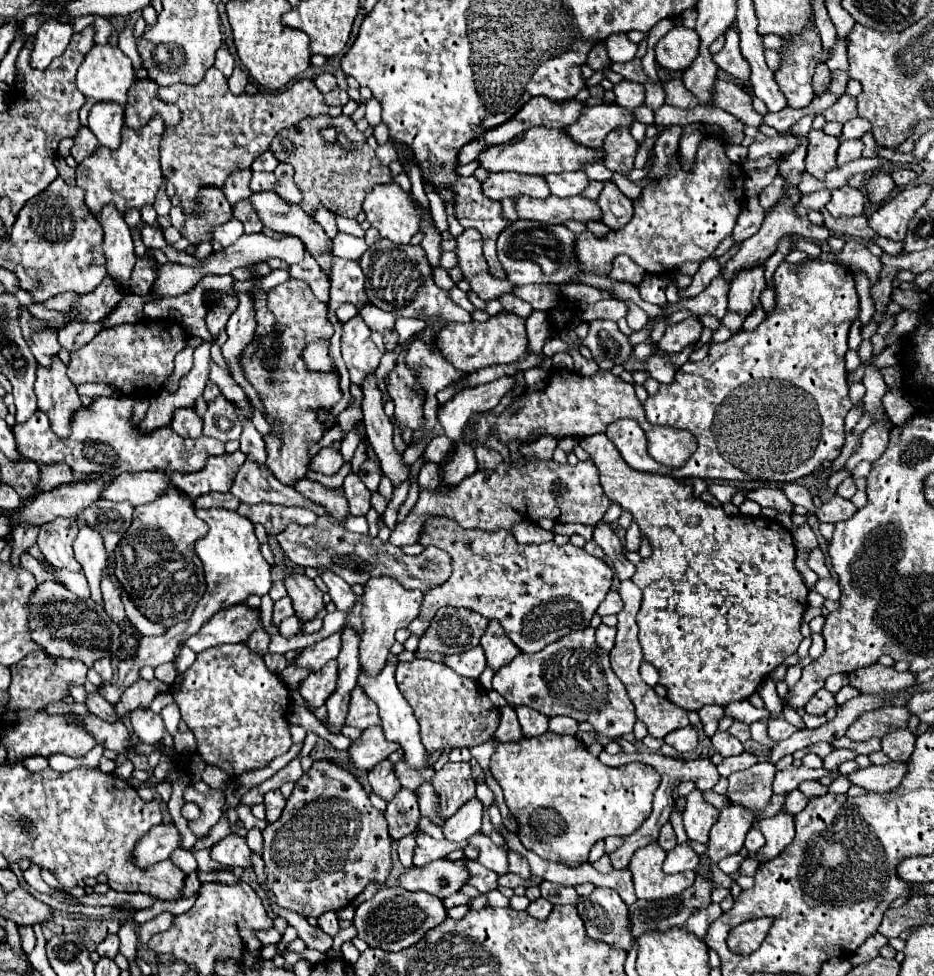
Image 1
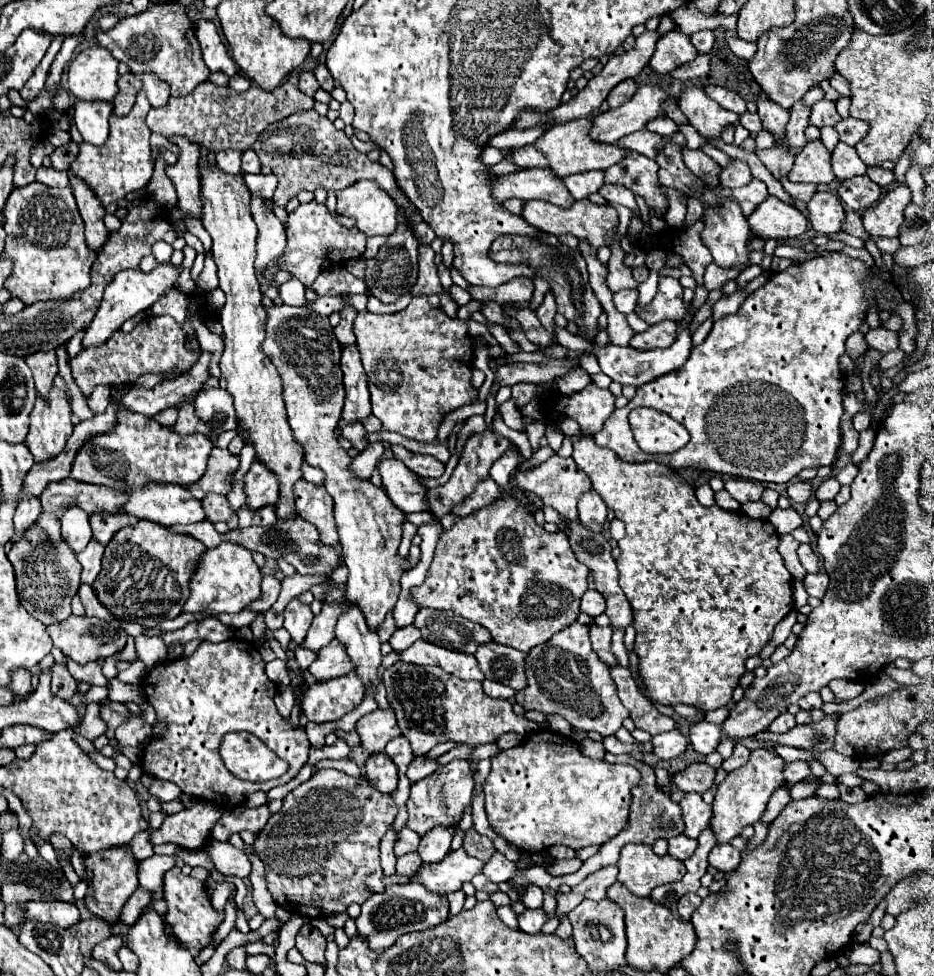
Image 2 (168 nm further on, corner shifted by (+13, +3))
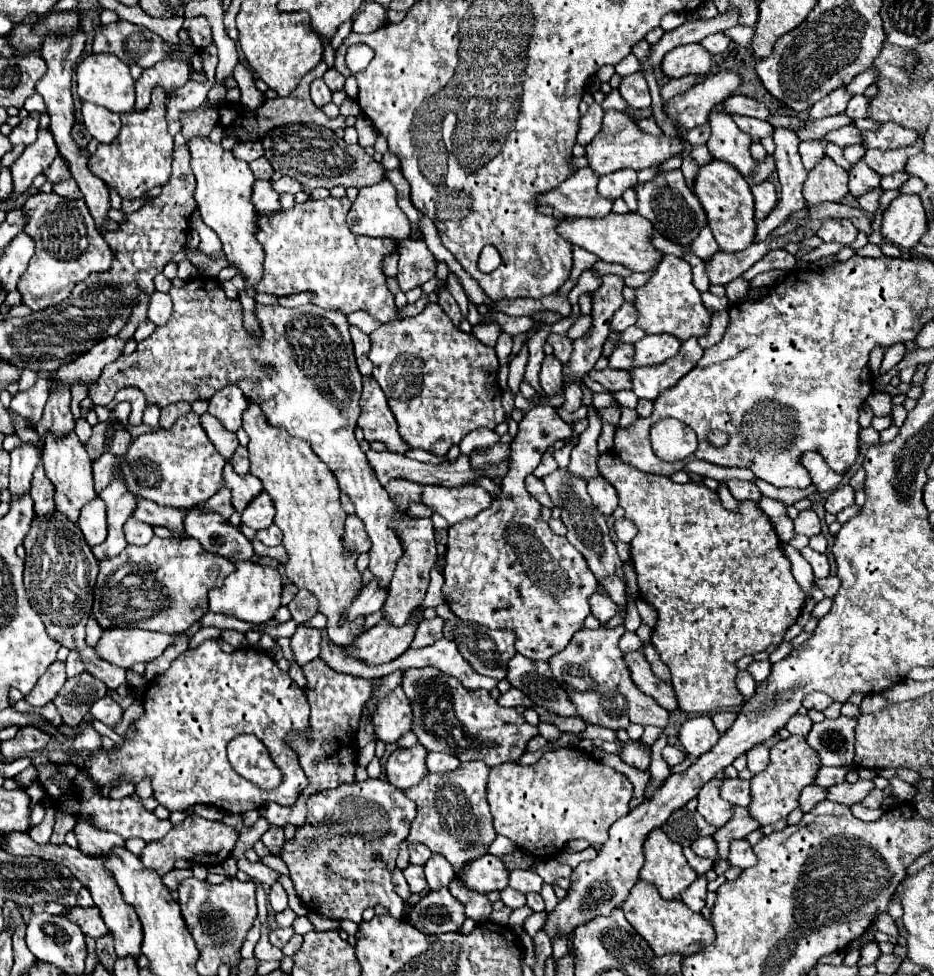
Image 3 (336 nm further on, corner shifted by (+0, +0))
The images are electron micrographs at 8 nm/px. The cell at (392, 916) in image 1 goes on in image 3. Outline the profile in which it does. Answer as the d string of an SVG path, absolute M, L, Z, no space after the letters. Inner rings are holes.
M434 890L410 906L402 920L424 934L442 934L460 930L466 914L450 890Z

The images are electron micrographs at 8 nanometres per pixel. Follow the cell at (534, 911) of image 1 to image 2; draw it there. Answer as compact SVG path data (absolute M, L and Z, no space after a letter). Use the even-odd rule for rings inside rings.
M527 909L523 915L519 915L519 929L535 935L545 925L545 911L543 909Z

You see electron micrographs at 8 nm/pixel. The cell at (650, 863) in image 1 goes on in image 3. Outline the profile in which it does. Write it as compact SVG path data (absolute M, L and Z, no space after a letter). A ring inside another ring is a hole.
M660 828L648 834L644 842L644 866L640 870L640 880L654 884L664 900L672 900L682 894L698 874L690 868L682 846L674 844Z

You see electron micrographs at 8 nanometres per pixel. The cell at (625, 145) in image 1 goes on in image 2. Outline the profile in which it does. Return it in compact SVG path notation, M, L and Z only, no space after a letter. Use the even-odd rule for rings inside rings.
M629 151L623 167L609 167L609 171L605 171L605 181L631 189L635 195L645 199L645 205L655 211L659 219L663 219L669 209L669 199L661 191L661 183L657 181L657 169L659 165L653 159Z

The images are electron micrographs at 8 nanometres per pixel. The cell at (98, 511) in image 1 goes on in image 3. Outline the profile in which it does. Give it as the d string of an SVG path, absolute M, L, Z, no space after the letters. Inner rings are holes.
M134 518L126 522L124 534L126 534L128 544L138 544L138 546L148 544L152 540L152 536L154 536L154 532L152 532L152 528L148 524L142 524L142 522L134 520Z

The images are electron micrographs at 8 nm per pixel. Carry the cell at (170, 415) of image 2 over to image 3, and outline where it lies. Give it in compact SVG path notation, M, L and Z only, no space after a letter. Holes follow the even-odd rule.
M178 402L178 404L166 406L166 408L162 408L162 414L160 414L160 426L162 428L170 428L180 416L184 416L188 412L190 412L190 404L186 404L186 402Z

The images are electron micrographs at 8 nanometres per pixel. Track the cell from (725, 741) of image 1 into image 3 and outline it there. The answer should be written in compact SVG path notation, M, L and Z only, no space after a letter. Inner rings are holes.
M696 716L682 724L678 738L682 742L684 752L698 758L698 756L706 754L706 750L710 750L710 746L714 746L714 742L718 742L720 732L716 730L710 716Z

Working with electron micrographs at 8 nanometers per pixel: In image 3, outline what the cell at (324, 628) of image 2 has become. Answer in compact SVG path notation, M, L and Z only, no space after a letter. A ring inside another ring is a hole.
M372 578L372 580L368 582L368 586L364 586L364 588L358 592L358 596L356 596L354 602L350 604L350 608L342 614L340 622L342 622L342 624L354 622L354 620L360 618L360 616L368 616L368 614L380 610L382 604L384 604L384 600L386 600L386 596L388 596L388 592L382 590L382 588L378 588L378 580Z

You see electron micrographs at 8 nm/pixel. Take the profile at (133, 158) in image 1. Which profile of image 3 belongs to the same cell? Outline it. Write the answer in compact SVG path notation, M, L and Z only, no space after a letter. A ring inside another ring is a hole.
M162 88L152 90L150 106L142 112L126 112L122 116L120 136L110 144L100 144L90 156L90 170L114 188L122 198L142 198L148 190L164 186L170 178L174 138L166 130L166 94Z

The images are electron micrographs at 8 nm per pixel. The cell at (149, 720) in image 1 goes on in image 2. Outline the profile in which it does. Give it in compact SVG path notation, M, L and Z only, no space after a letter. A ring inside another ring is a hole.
M109 699L99 701L101 709L99 709L99 717L107 723L107 735L113 737L115 729L129 717L129 709L123 703L113 703Z

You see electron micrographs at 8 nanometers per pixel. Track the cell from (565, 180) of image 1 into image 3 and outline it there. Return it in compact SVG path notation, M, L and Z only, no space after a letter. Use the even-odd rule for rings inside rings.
M630 168L600 176L598 180L598 194L602 194L608 200L616 200L620 198L628 188L632 188L636 184L636 172Z

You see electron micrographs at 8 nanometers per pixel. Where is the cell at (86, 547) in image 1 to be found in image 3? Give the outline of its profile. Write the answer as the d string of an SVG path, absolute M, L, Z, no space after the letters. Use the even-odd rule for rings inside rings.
M98 496L80 510L78 526L90 546L98 546L106 540L106 506Z

